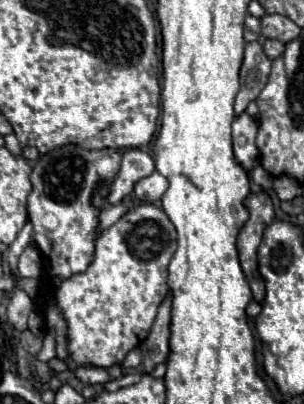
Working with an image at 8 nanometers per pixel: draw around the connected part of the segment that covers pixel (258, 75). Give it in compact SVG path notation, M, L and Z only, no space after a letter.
M258 41L246 43L244 61L240 67L240 91L236 95L234 113L242 115L250 101L254 101L264 89L270 75L270 59L264 55L262 45Z

